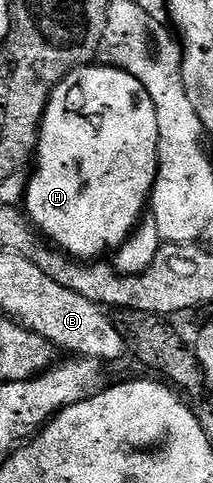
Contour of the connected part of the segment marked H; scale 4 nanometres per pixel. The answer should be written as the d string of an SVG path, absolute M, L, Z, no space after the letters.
M91 63L85 66L83 73L78 71L70 73L51 93L50 102L46 104L46 114L42 117L42 127L38 130L36 160L33 162L33 165L35 164L34 174L32 172L29 174L24 198L24 212L30 218L30 224L34 226L35 230L47 242L57 246L63 254L82 263L105 258L102 257L105 253L113 254L130 238L130 234L138 228L138 222L147 212L148 202L154 192L154 180L158 178L158 120L156 119L156 107L152 103L148 91L142 86L140 79L136 79L130 73L125 73L122 69L113 67L97 69L96 66L97 64Z

